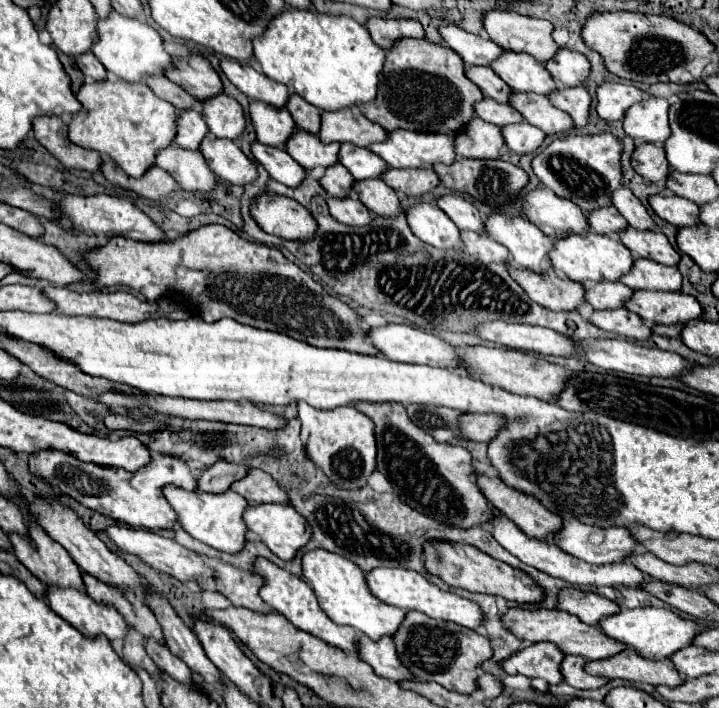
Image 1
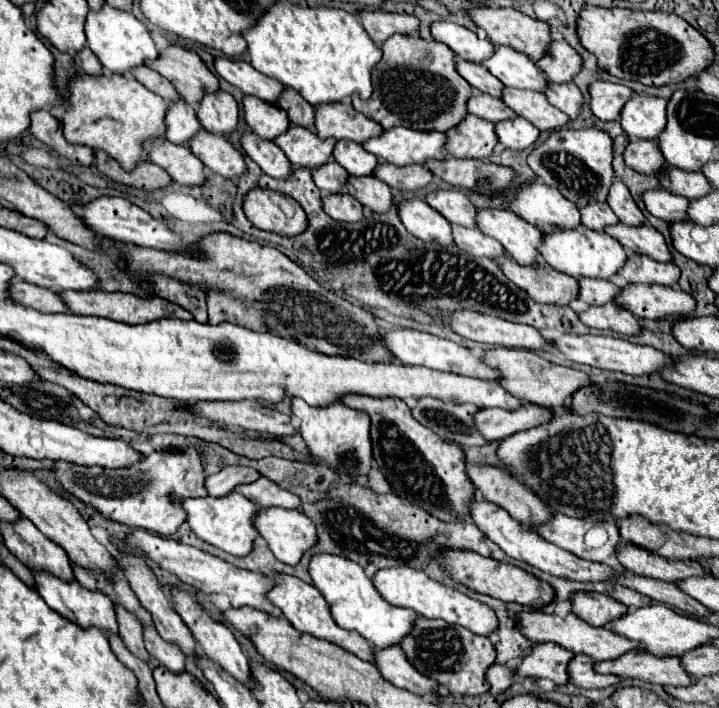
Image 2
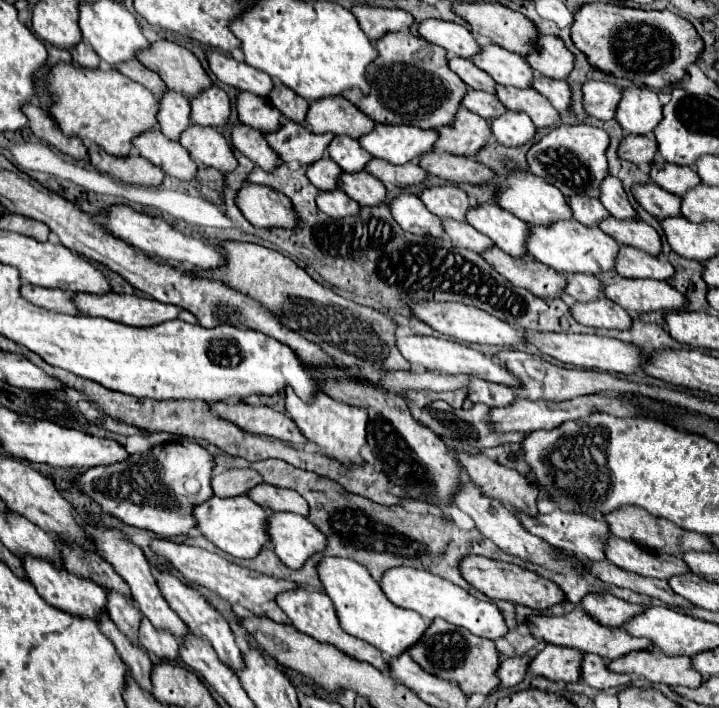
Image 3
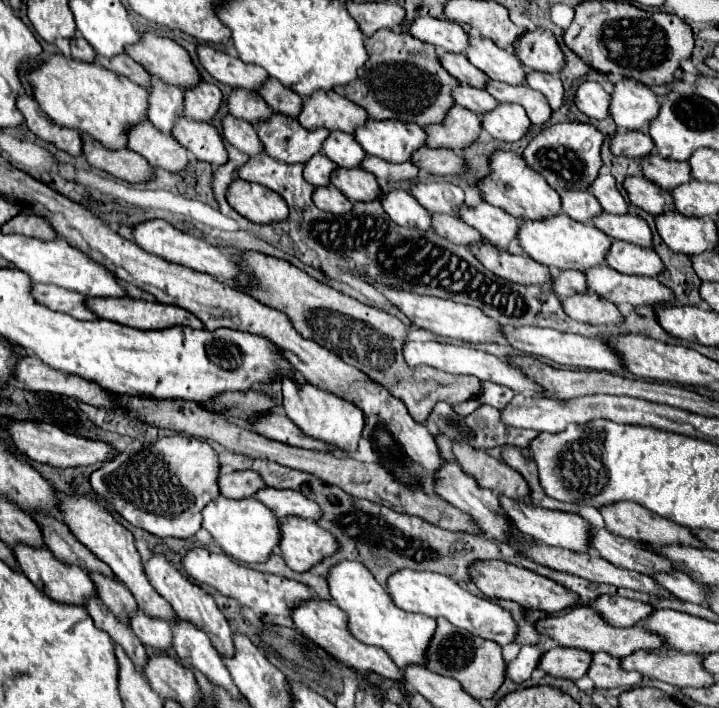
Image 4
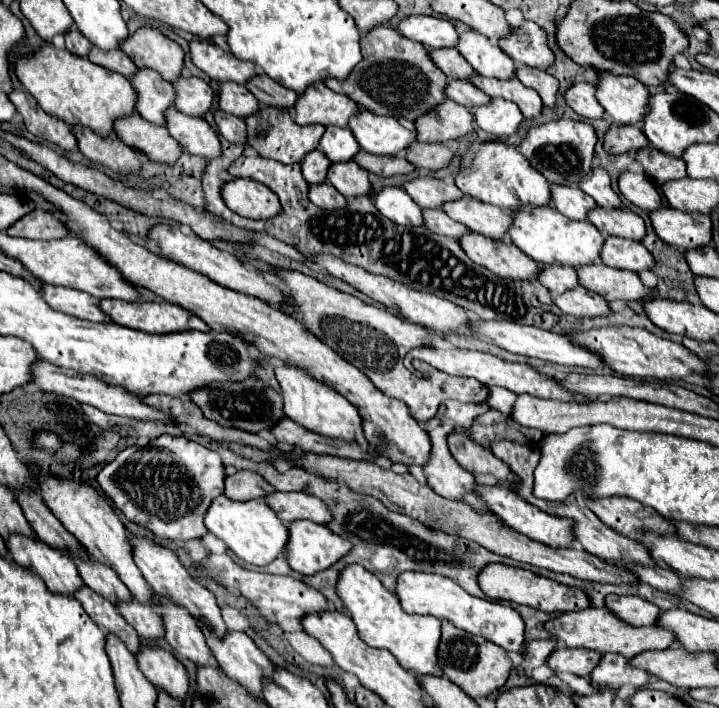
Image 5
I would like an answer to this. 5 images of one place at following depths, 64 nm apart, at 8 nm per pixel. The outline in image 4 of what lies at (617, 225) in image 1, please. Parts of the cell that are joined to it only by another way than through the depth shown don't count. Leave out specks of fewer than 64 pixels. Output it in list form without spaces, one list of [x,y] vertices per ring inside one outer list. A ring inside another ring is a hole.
[[[558,190],[558,194],[562,200],[562,212],[568,214],[572,220],[586,222],[602,212],[600,202],[594,196],[590,196],[590,192],[580,192],[580,190],[560,192]]]

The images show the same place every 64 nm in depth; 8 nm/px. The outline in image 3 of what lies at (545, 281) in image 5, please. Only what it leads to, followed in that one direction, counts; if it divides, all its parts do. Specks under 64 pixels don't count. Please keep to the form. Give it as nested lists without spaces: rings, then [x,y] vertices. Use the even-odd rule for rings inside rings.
[[[564,274],[566,278],[566,288],[564,292],[568,296],[572,296],[578,302],[590,302],[596,298],[602,298],[602,290],[600,290],[600,282],[596,276],[588,276],[588,274]]]

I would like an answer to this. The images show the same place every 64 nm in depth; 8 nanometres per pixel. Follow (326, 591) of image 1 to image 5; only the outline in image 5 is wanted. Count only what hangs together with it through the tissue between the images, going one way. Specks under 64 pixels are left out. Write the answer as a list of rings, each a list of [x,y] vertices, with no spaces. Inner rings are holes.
[[[358,564],[348,566],[336,584],[336,590],[350,612],[360,638],[372,646],[372,648],[384,648],[390,650],[398,660],[400,666],[414,670],[416,674],[432,674],[432,676],[442,676],[440,664],[436,660],[436,648],[440,644],[440,620],[432,616],[416,616],[416,614],[406,614],[400,608],[400,600],[396,594],[388,592],[372,572],[366,568],[360,568]]]

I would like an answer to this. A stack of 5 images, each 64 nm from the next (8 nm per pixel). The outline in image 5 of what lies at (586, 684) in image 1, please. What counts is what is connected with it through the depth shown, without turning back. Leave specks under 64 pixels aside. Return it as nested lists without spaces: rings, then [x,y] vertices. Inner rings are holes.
[[[604,654],[590,678],[598,686],[614,686],[614,688],[620,688],[630,682],[634,686],[642,688],[652,680],[652,676],[648,672],[644,672],[636,666],[630,666],[630,660],[620,654]]]

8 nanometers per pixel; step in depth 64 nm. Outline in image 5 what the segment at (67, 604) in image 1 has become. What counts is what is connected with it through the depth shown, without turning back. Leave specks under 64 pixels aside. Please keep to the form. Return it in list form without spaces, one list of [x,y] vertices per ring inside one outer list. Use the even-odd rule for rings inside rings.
[[[12,534],[6,538],[6,548],[14,562],[34,570],[52,592],[70,596],[84,584],[70,556],[40,542],[36,536]]]

